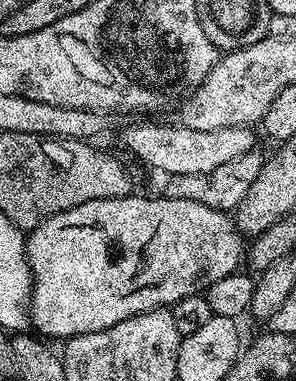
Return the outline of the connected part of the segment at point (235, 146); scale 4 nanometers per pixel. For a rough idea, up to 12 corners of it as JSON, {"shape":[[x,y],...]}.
{"shape":[[131,125],[119,141],[171,177],[205,175],[256,148],[254,128]]}

